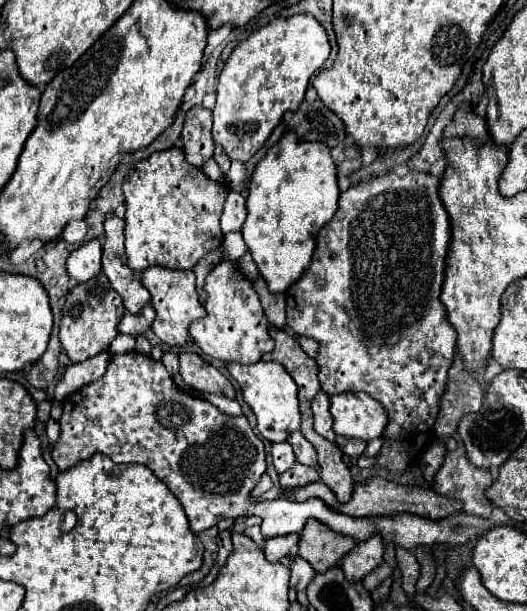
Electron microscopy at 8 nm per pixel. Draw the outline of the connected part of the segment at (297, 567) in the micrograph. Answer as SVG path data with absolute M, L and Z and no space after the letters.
M289 553L287 555L289 559L291 559L291 587L295 589L295 591L301 591L301 589L307 589L307 585L311 583L311 579L313 579L313 575L315 575L315 571L313 571L313 567L309 565L309 561L305 561L303 557L299 557L299 555L295 555L295 553Z

